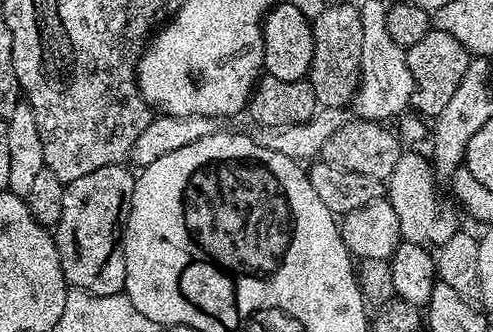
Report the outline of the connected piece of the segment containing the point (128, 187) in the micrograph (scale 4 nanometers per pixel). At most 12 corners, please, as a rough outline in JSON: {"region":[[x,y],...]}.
{"region":[[103,166],[67,183],[54,227],[69,287],[124,289],[136,174]]}

